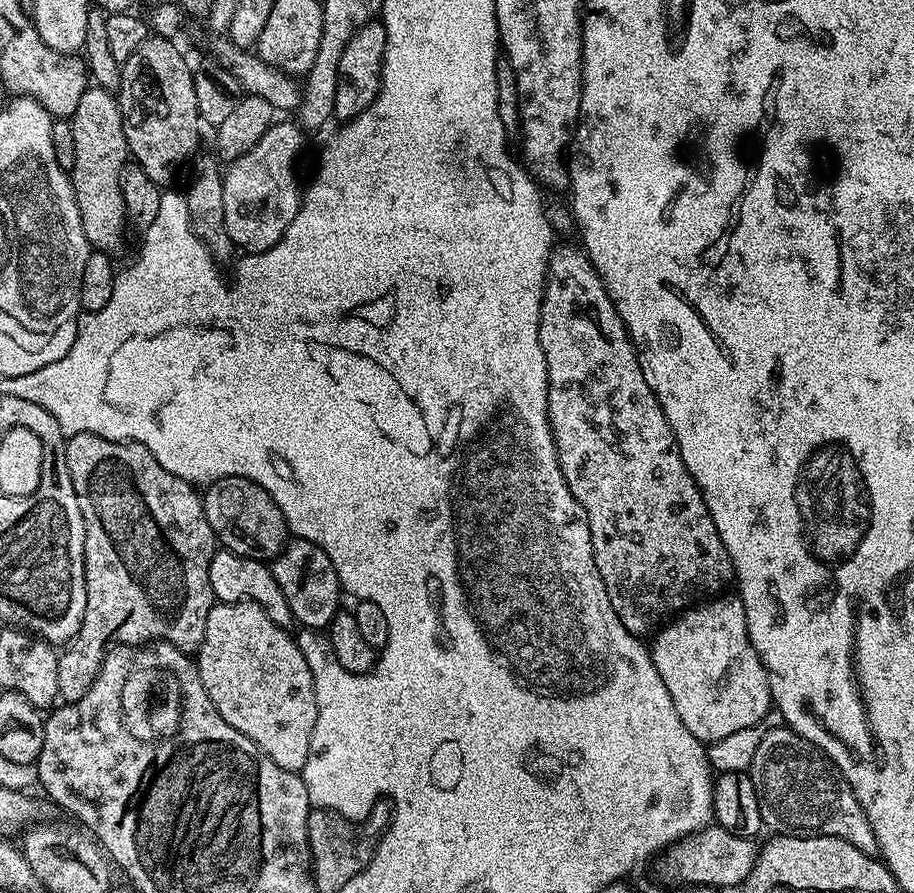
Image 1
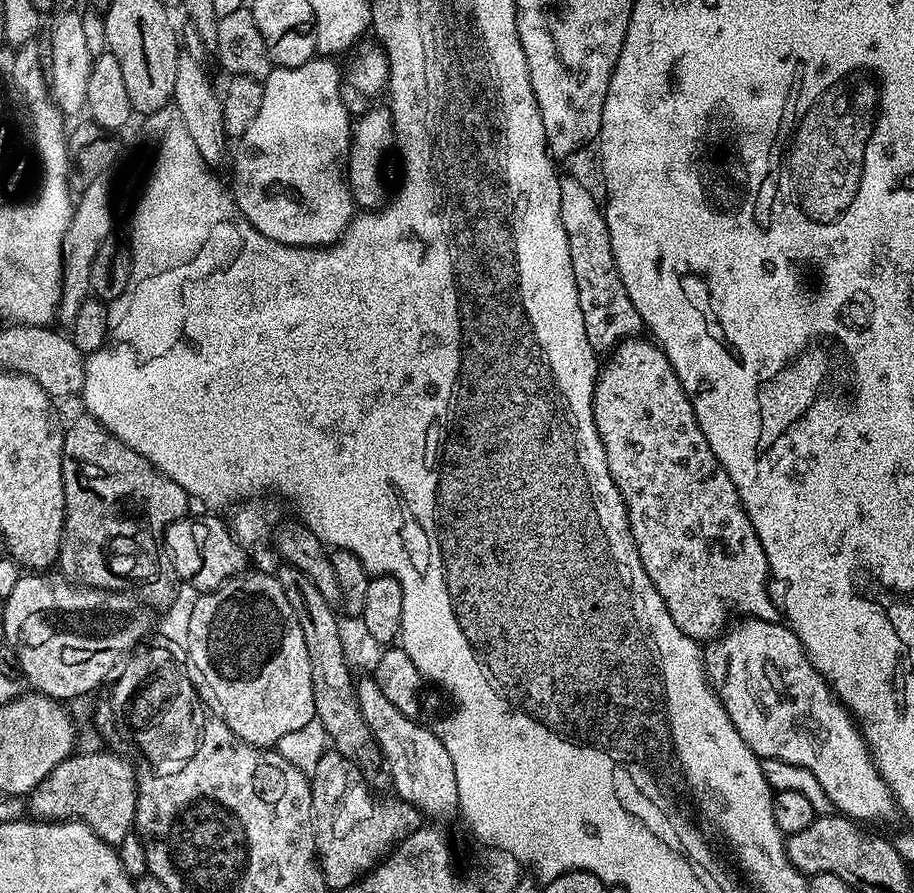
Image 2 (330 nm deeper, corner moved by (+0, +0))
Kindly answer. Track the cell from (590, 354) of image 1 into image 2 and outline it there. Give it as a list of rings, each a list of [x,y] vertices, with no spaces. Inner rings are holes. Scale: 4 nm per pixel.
[[[640,339],[621,340],[605,359],[609,360],[604,369],[599,369],[592,385],[592,417],[606,450],[610,478],[614,478],[614,486],[624,499],[642,566],[658,594],[662,594],[674,626],[691,640],[708,642],[721,635],[731,612],[753,620],[775,621],[778,608],[768,595],[766,554],[740,504],[738,490],[734,490],[726,470],[720,468],[718,458],[714,458],[714,450],[710,450],[710,442],[706,442],[706,434],[702,434],[666,354],[651,339]]]

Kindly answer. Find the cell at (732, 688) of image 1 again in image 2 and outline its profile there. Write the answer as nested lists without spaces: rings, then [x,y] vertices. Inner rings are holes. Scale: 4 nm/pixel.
[[[740,618],[737,621],[736,625],[733,623],[727,631],[715,637],[703,649],[702,661],[704,663],[704,674],[707,676],[716,697],[722,702],[722,706],[726,710],[730,722],[734,722],[734,730],[738,730],[738,734],[742,734],[742,742],[746,742],[746,746],[750,746],[750,750],[755,756],[763,759],[778,759],[782,762],[793,764],[795,767],[804,767],[810,773],[814,774],[815,778],[818,778],[818,782],[822,784],[822,788],[832,803],[833,809],[839,815],[845,816],[853,822],[890,819],[892,812],[895,813],[897,811],[897,806],[895,800],[892,798],[892,791],[888,789],[888,783],[880,777],[880,772],[877,771],[876,764],[873,763],[872,756],[868,753],[868,746],[864,743],[863,735],[856,721],[852,719],[844,705],[836,699],[830,685],[818,674],[818,670],[812,664],[812,659],[804,653],[804,647],[798,642],[798,638],[792,633],[792,629],[783,623],[773,622],[771,620]]]

